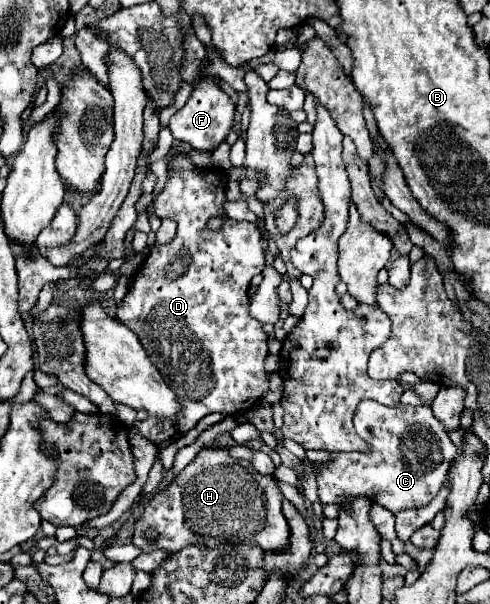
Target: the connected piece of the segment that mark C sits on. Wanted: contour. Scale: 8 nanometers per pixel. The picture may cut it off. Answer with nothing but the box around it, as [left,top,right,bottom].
[314,400,456,514]

